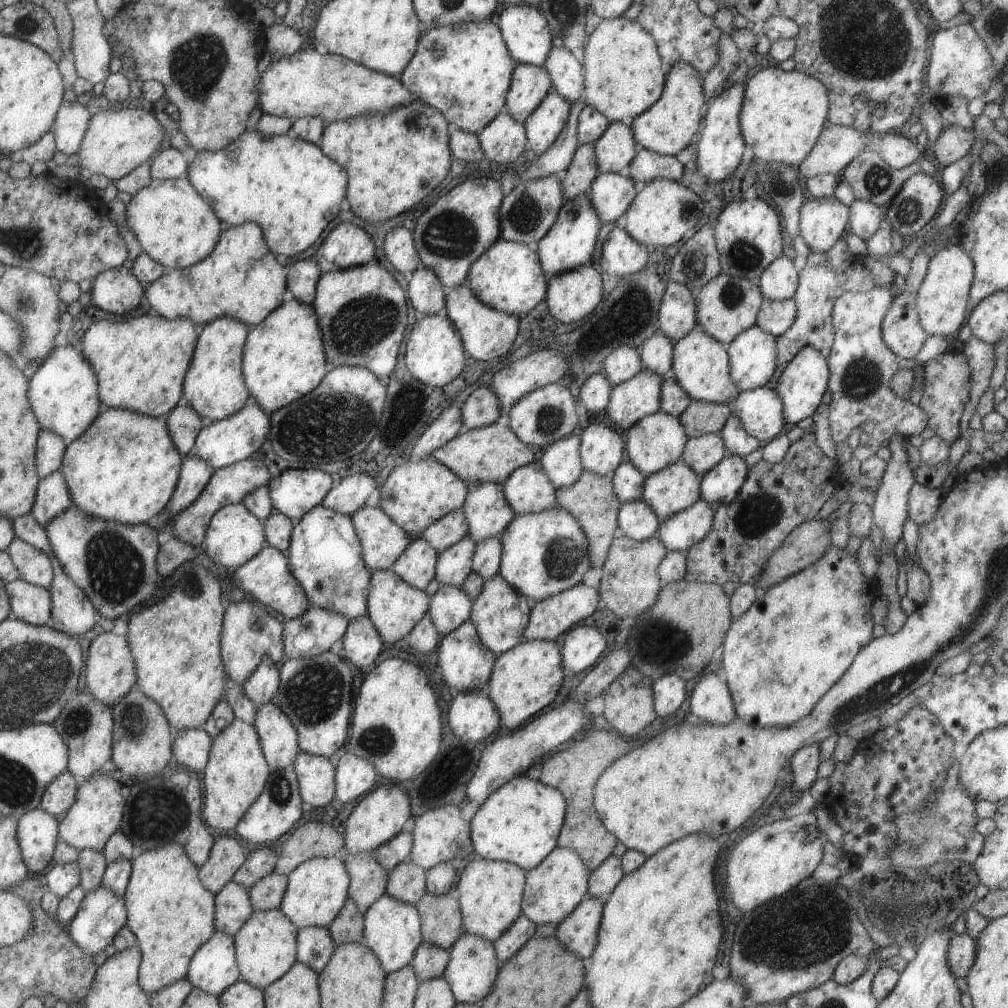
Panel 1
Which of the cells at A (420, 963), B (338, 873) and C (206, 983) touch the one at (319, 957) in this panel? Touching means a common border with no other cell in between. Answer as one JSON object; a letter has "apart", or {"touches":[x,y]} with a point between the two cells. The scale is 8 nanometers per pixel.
{"A":"apart","B":{"touches":[312,926]},"C":"apart"}

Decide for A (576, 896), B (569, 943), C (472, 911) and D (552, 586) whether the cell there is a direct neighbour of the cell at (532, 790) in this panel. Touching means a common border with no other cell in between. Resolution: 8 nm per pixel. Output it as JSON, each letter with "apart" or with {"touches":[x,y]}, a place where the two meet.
{"A":{"touches":[541,859]},"B":"apart","C":{"touches":[502,860]},"D":"apart"}

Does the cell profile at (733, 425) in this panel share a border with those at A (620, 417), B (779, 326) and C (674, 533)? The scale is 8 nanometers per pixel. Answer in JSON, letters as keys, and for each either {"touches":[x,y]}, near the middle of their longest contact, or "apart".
{"A":"apart","B":"apart","C":"apart"}

